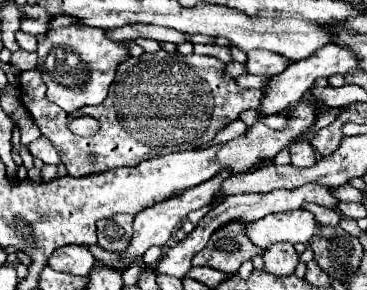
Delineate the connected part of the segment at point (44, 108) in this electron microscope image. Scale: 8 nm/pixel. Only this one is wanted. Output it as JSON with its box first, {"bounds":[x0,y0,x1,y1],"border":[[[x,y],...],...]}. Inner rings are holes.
{"bounds":[19,50,261,176],"border":[[[159,50],[155,54],[131,58],[117,71],[117,80],[111,84],[105,104],[84,106],[73,114],[63,112],[57,104],[47,100],[39,70],[19,74],[21,100],[35,118],[41,136],[45,136],[61,154],[61,162],[69,176],[89,176],[121,166],[135,166],[155,156],[201,148],[211,142],[229,120],[235,120],[241,110],[257,110],[261,102],[259,90],[241,90],[231,76],[225,76],[225,64],[211,56],[183,56],[179,52],[169,54]],[[75,116],[99,118],[101,130],[91,138],[71,134],[69,122]]]}

